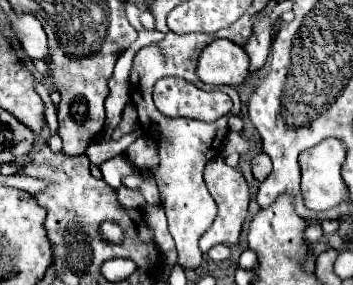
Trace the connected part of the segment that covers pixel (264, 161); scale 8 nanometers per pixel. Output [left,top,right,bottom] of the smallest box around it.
[252,154,272,180]

